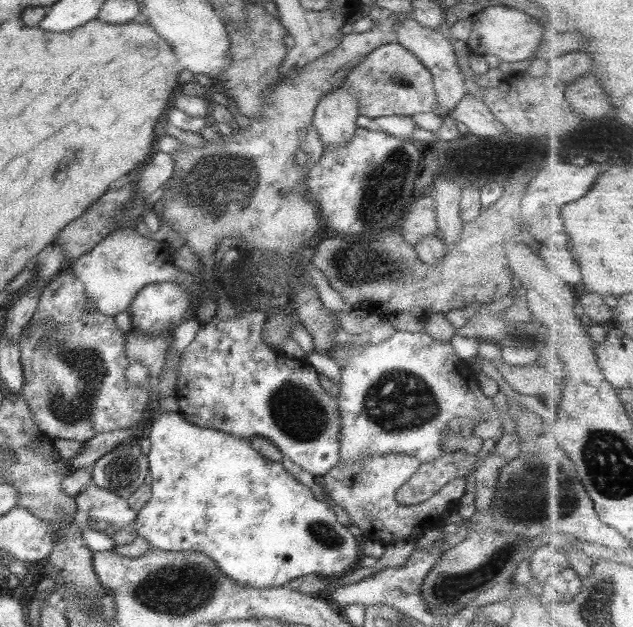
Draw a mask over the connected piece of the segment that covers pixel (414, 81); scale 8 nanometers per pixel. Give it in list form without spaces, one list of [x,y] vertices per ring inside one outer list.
[[[395,41],[376,47],[347,70],[341,87],[357,98],[358,115],[375,119],[386,115],[411,117],[415,113],[438,113],[430,73],[412,53]]]

